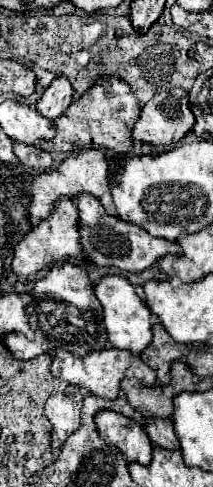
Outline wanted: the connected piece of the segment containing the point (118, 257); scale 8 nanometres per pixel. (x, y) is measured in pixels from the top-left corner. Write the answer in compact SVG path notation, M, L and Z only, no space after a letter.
M79 193L75 197L75 203L79 205L77 207L79 209L79 239L81 239L83 253L97 267L111 267L113 265L123 271L137 273L137 271L151 267L163 255L181 253L177 243L149 237L139 225L133 225L133 223L127 223L119 217L107 215L103 205L95 197L89 197L87 193Z

